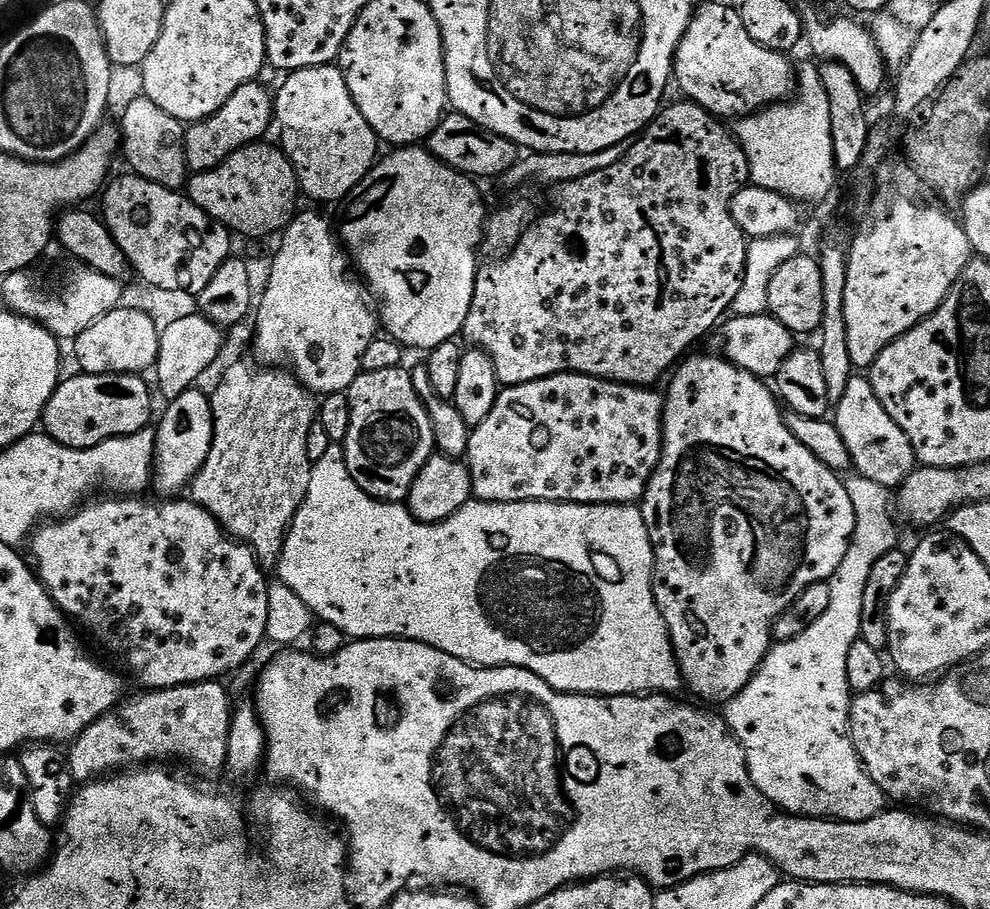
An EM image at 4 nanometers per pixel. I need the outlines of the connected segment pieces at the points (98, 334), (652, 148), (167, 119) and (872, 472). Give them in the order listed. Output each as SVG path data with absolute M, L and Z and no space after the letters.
M115 308L110 310L90 330L86 330L74 341L76 360L80 363L79 371L86 376L113 376L130 374L139 376L155 369L160 345L161 329L156 328L154 321L139 310Z
M669 103L656 119L627 145L628 152L626 148L616 164L586 174L580 180L567 180L559 185L555 189L556 201L552 204L552 212L546 213L537 224L535 221L511 252L503 258L493 259L496 260L493 264L488 264L485 268L483 265L477 271L474 298L470 302L470 314L466 314L462 336L463 339L469 340L467 343L471 347L481 348L486 354L490 354L501 385L525 384L563 372L577 372L583 376L597 376L600 380L633 384L639 388L656 386L659 385L660 375L664 371L667 373L675 369L695 340L702 339L716 323L717 327L729 315L734 298L738 298L738 290L742 290L742 278L746 274L746 254L750 243L749 237L745 236L738 222L734 222L732 217L734 194L738 194L738 190L745 187L750 180L748 159L735 135L729 129L727 132L717 117L698 104L683 103Z
M137 94L124 108L124 113L118 119L120 139L122 141L122 160L129 164L135 175L143 180L154 182L163 188L180 190L190 179L190 169L186 150L184 149L185 125L176 120L166 110L154 106L150 98Z
M854 374L850 378L846 394L842 394L834 406L834 423L842 434L842 442L846 442L846 450L850 450L852 468L859 475L870 478L870 482L896 490L917 467L910 438L906 438L906 434L902 434L902 426L886 414L886 406L878 402L878 394L874 394L874 386L867 375Z

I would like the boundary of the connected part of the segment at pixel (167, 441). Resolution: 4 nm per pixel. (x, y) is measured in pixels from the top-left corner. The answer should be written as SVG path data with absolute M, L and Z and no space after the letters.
M193 386L174 398L164 412L156 430L156 462L154 465L154 488L164 498L172 498L191 485L193 478L200 473L200 468L210 454L212 440L208 436L208 423L212 419L212 402L209 393L199 392Z

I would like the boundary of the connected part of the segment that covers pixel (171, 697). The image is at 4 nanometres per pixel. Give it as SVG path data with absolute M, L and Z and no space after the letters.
M203 680L197 684L144 690L141 696L129 695L127 699L111 708L102 718L98 718L82 734L71 741L67 749L68 768L73 781L91 782L133 766L144 766L149 762L168 762L164 760L185 760L193 764L200 772L212 776L215 772L223 773L226 768L230 722L234 711L234 700L228 697L220 680Z

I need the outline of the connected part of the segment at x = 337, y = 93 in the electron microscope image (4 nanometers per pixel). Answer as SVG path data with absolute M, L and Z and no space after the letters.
M335 63L317 68L303 68L283 77L284 85L274 92L274 120L280 124L282 150L294 166L301 193L312 200L340 200L351 196L356 187L368 177L368 172L378 159L376 131L362 118L362 110L354 102L346 86L346 78Z

